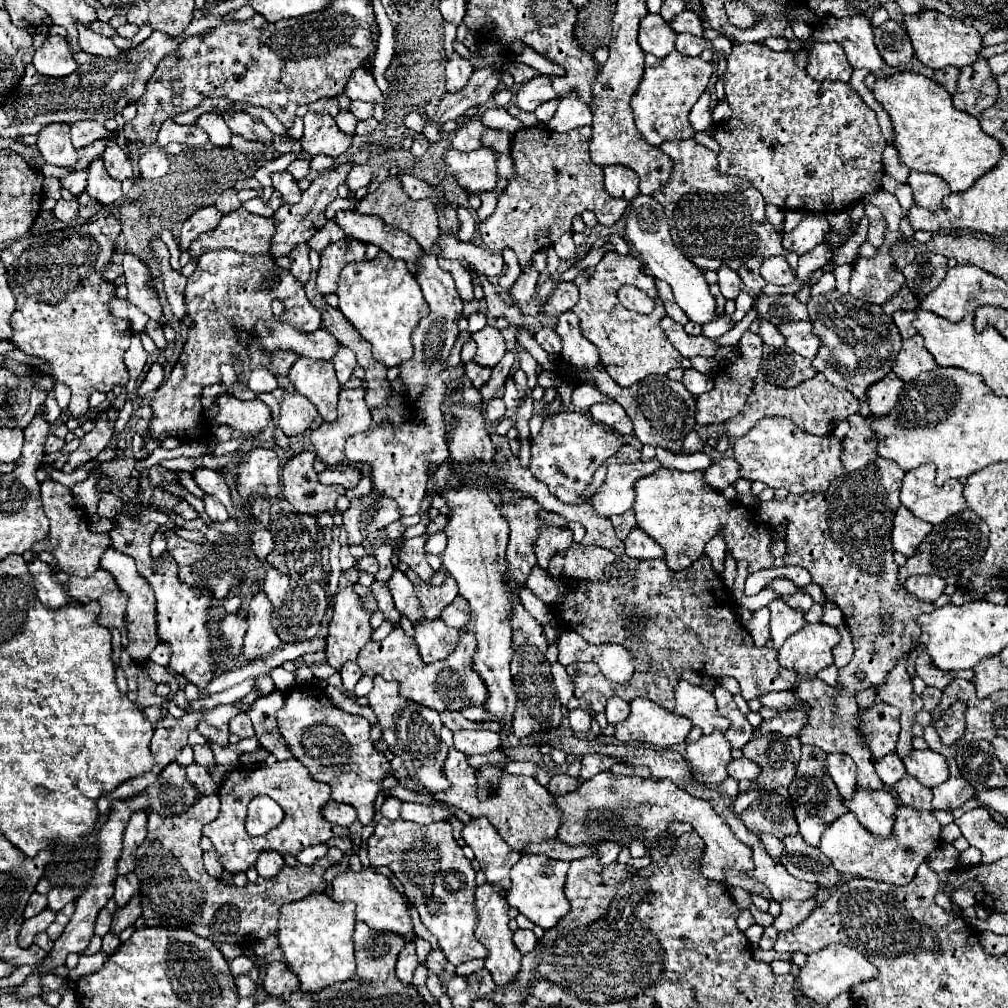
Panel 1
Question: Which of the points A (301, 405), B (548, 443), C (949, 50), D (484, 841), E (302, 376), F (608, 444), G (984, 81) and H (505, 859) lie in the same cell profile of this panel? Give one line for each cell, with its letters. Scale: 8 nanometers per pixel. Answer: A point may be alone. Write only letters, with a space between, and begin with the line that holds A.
A
B F
C
D H
E
G

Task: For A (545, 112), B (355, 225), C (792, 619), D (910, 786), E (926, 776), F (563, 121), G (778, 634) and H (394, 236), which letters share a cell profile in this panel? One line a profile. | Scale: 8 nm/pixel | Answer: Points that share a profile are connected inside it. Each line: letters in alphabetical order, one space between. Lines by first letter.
A
B H
C G
D
E
F

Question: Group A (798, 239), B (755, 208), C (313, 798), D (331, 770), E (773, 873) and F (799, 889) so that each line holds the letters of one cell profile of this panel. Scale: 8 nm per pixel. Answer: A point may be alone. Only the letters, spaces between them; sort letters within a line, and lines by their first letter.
A
B
C
D
E F

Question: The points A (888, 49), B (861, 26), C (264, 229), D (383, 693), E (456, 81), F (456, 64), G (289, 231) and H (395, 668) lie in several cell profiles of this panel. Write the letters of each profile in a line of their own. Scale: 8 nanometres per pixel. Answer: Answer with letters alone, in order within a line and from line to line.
A
B
C
D
E F
G
H

